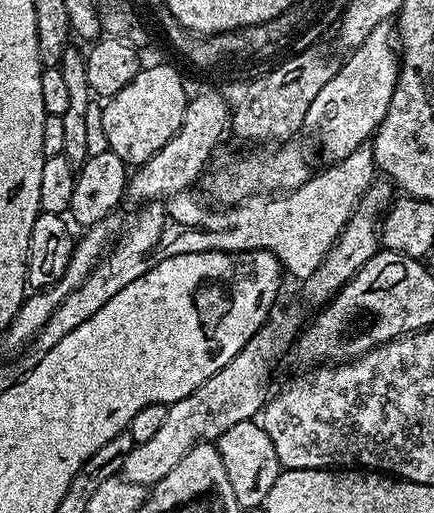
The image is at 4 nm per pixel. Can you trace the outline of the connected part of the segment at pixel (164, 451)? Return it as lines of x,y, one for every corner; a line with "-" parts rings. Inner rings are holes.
276,311
270,318
264,320
263,325
249,338
249,342
213,378
201,382
193,394
181,398
176,404
168,407
165,422
157,430
157,435
149,438
149,442
136,444
135,448
125,458
123,475
129,482
137,482
153,486
169,474
169,470
177,467
177,462
193,450
193,446
218,441
229,426
237,426
237,422
255,420
263,411
268,399
267,387
271,384
271,375
279,364
279,359
286,352
292,351
301,331
301,323
291,312

